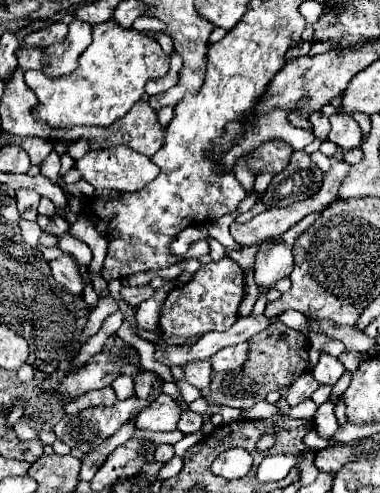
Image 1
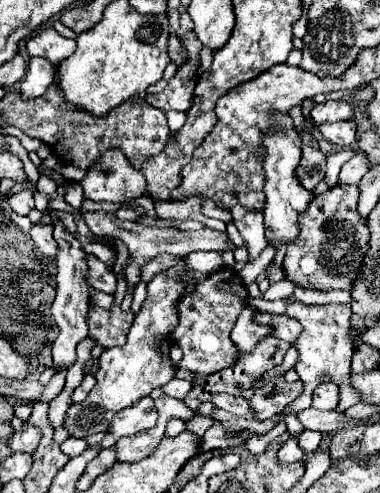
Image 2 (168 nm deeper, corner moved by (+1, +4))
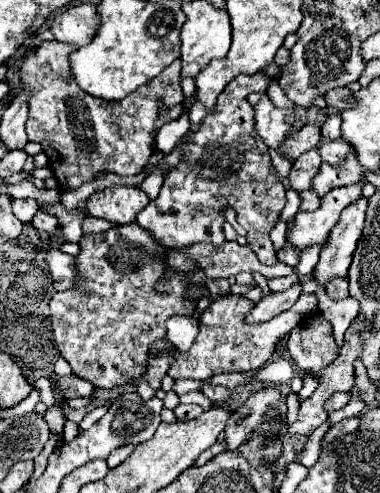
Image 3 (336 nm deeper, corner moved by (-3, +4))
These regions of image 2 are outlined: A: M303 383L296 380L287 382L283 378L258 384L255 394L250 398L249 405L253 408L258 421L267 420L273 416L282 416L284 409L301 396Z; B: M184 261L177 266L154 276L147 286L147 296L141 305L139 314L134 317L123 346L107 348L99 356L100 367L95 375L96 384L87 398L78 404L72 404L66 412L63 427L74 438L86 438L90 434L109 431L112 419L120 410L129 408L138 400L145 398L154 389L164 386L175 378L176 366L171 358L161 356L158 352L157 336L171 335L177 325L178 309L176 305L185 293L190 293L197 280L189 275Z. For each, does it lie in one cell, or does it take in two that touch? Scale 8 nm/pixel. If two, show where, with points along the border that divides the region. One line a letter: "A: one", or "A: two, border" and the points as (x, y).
A: one
B: one

